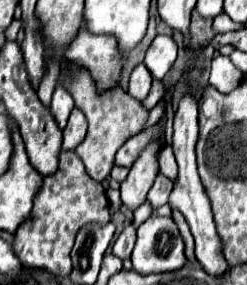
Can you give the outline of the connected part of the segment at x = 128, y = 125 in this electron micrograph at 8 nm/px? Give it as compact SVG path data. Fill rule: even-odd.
M76 70L76 72L70 72L68 76L60 76L58 82L72 94L76 106L84 112L84 116L88 120L88 136L74 152L84 162L86 172L96 182L102 182L114 166L116 150L122 146L122 142L126 142L128 138L132 138L134 134L138 134L142 130L142 126L148 118L148 112L142 108L142 102L138 102L136 98L126 94L122 88L98 94L96 86L92 84L92 78L86 70Z

